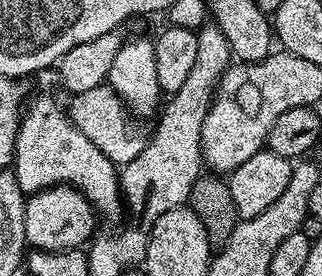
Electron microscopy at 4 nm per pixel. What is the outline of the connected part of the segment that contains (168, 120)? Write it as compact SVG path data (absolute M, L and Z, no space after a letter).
M201 26L196 39L198 53L194 65L186 75L186 84L182 84L182 88L178 88L178 92L174 92L163 103L160 123L147 139L144 151L134 156L134 160L130 160L130 164L119 171L120 189L126 199L126 210L144 224L162 216L162 212L170 212L187 203L190 188L194 180L200 178L204 166L202 124L206 120L206 112L212 107L212 99L216 97L216 89L220 86L222 76L234 62L230 44L226 36L222 36L219 26Z

